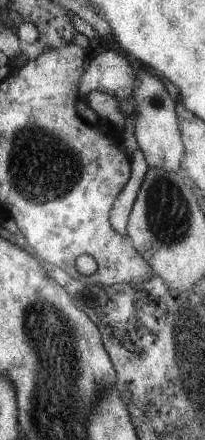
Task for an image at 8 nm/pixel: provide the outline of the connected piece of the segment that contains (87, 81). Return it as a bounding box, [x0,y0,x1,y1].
[78,50,136,99]

